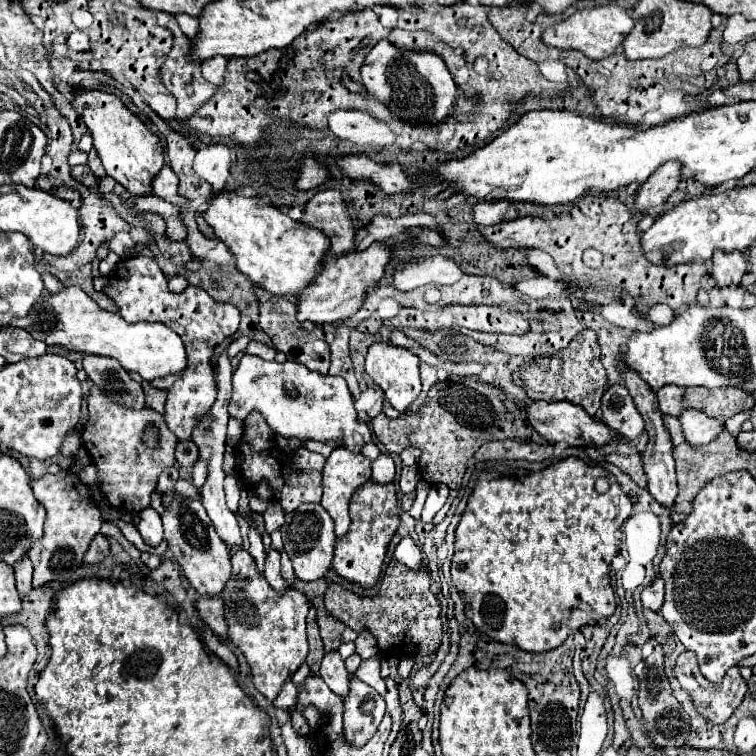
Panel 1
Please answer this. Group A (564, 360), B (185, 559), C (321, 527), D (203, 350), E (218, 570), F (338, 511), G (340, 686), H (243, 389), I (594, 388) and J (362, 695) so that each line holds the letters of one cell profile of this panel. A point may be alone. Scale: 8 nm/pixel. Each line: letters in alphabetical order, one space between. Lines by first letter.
A I
B E
C
D
F
G
H
J

